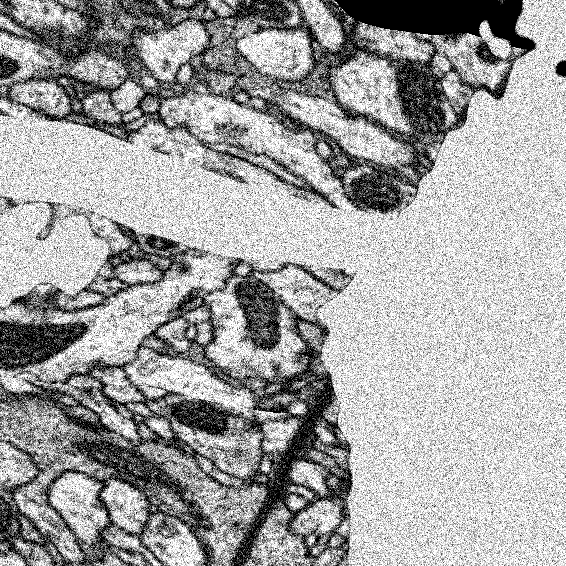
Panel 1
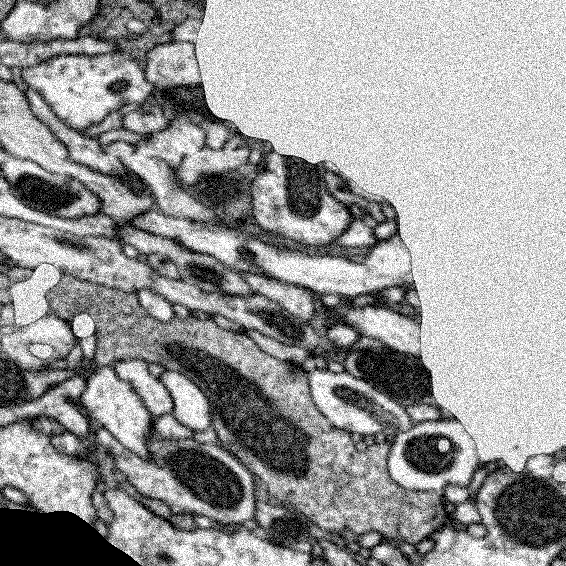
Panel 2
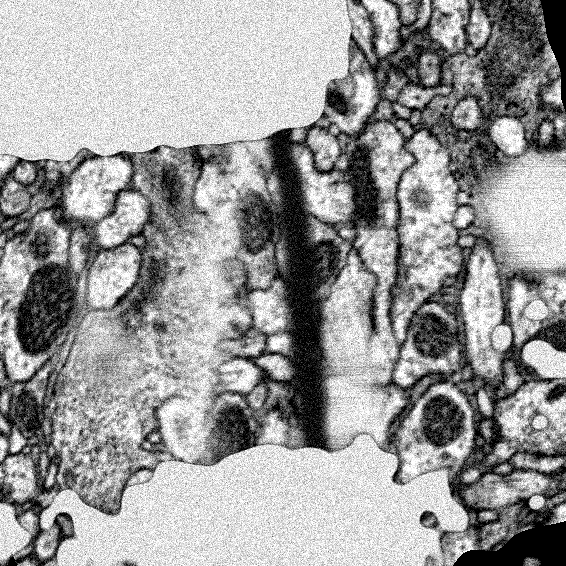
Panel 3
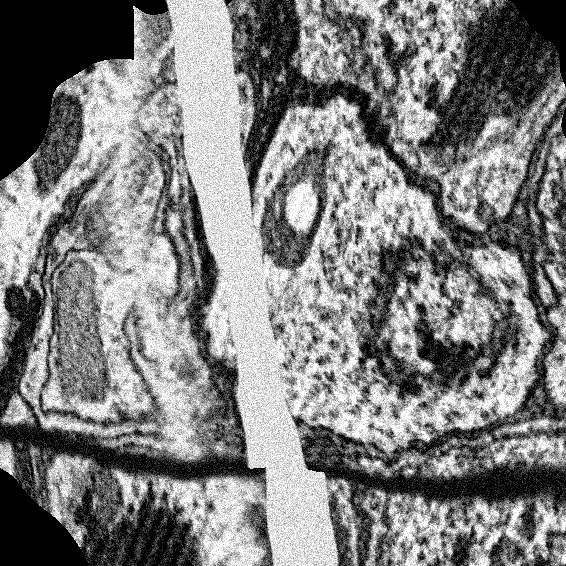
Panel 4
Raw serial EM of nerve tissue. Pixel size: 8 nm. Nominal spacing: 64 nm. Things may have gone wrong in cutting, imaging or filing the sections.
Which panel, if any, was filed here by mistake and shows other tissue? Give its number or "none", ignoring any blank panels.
4

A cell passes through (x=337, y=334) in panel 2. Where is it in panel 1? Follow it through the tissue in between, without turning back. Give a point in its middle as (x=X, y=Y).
(x=303, y=472)

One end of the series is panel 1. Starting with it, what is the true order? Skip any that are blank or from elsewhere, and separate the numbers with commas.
1, 3, 2

